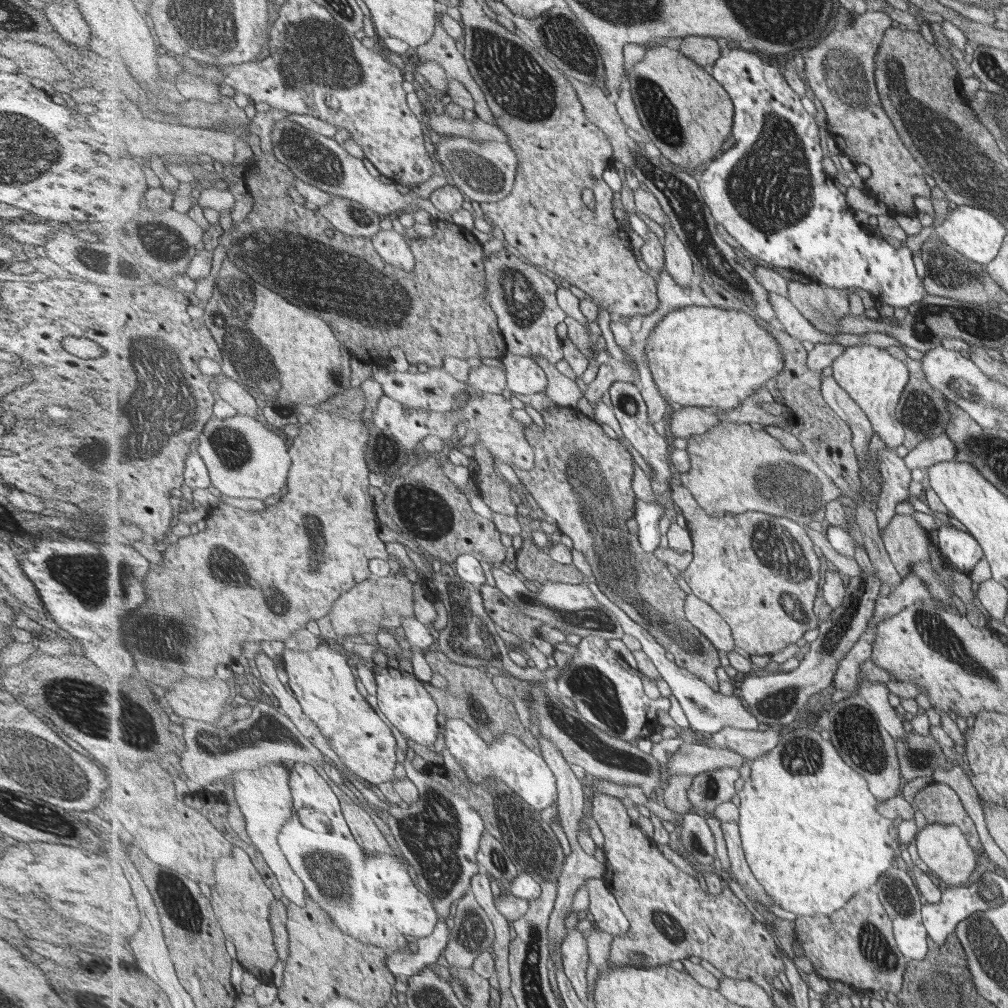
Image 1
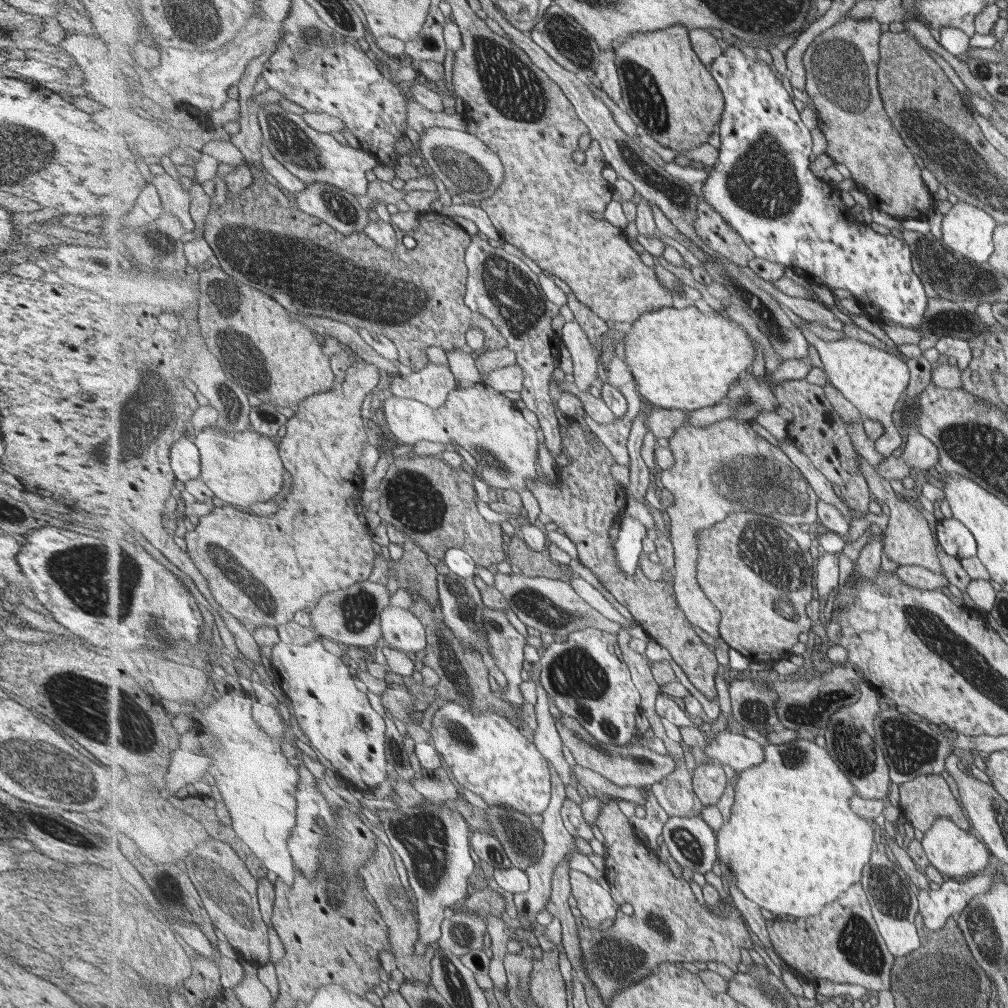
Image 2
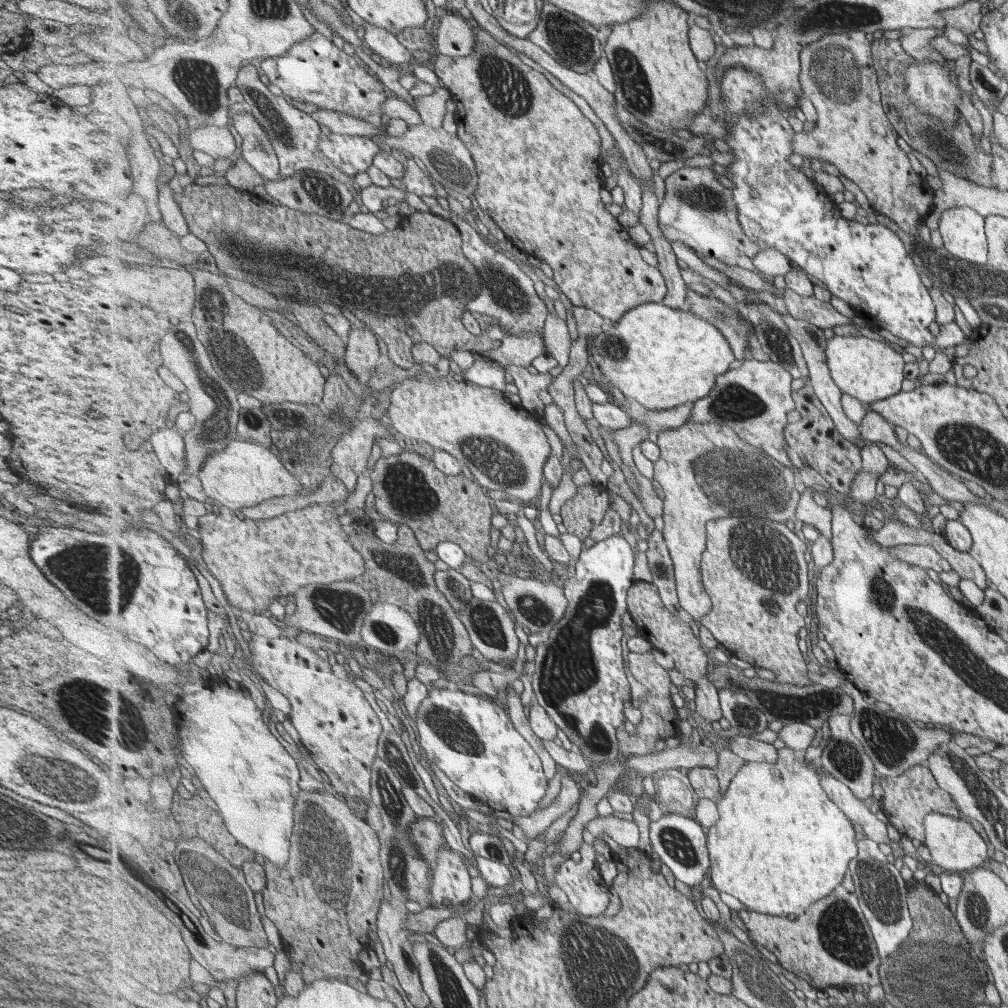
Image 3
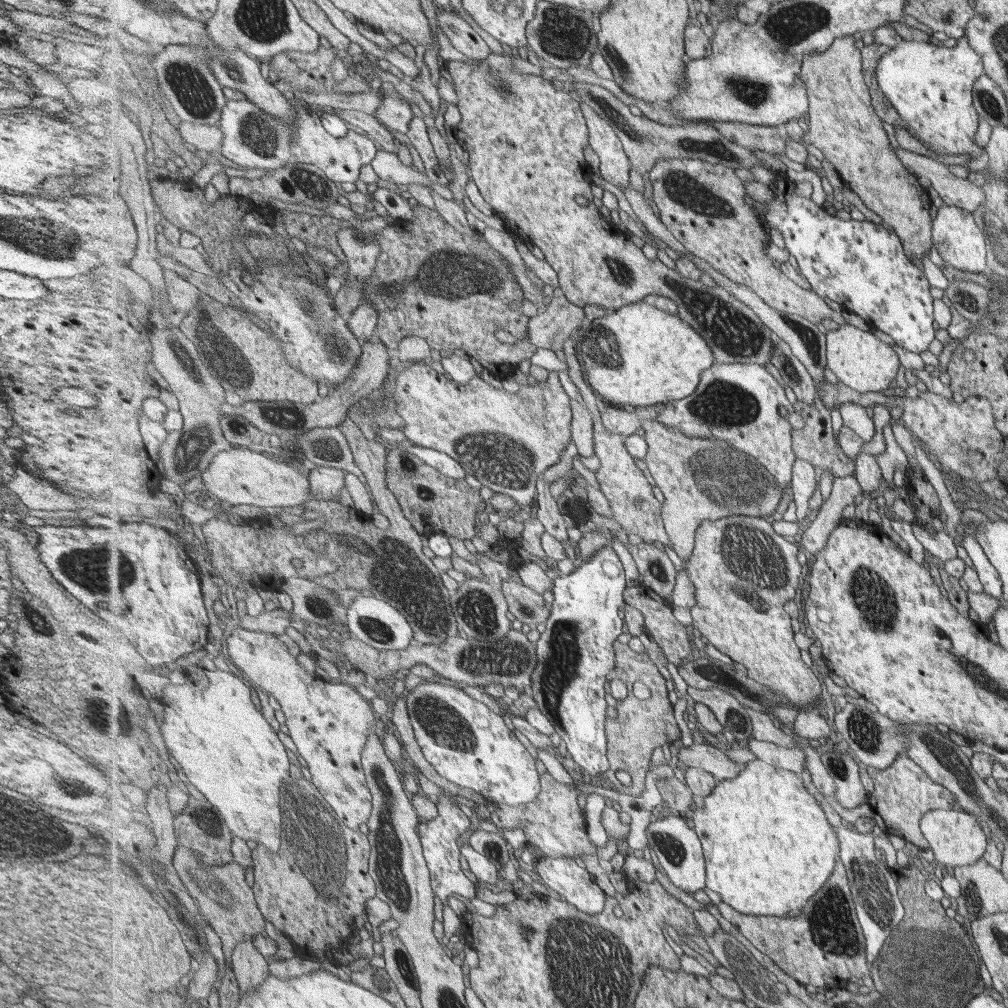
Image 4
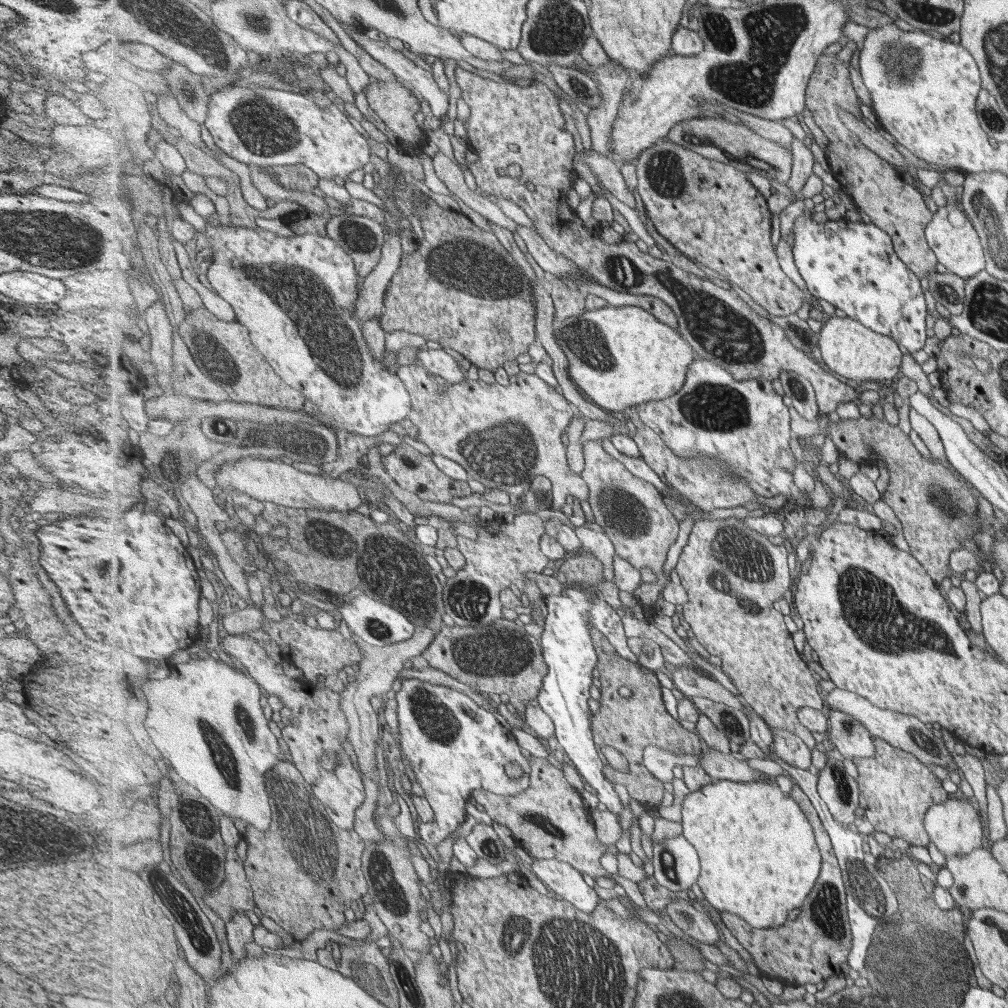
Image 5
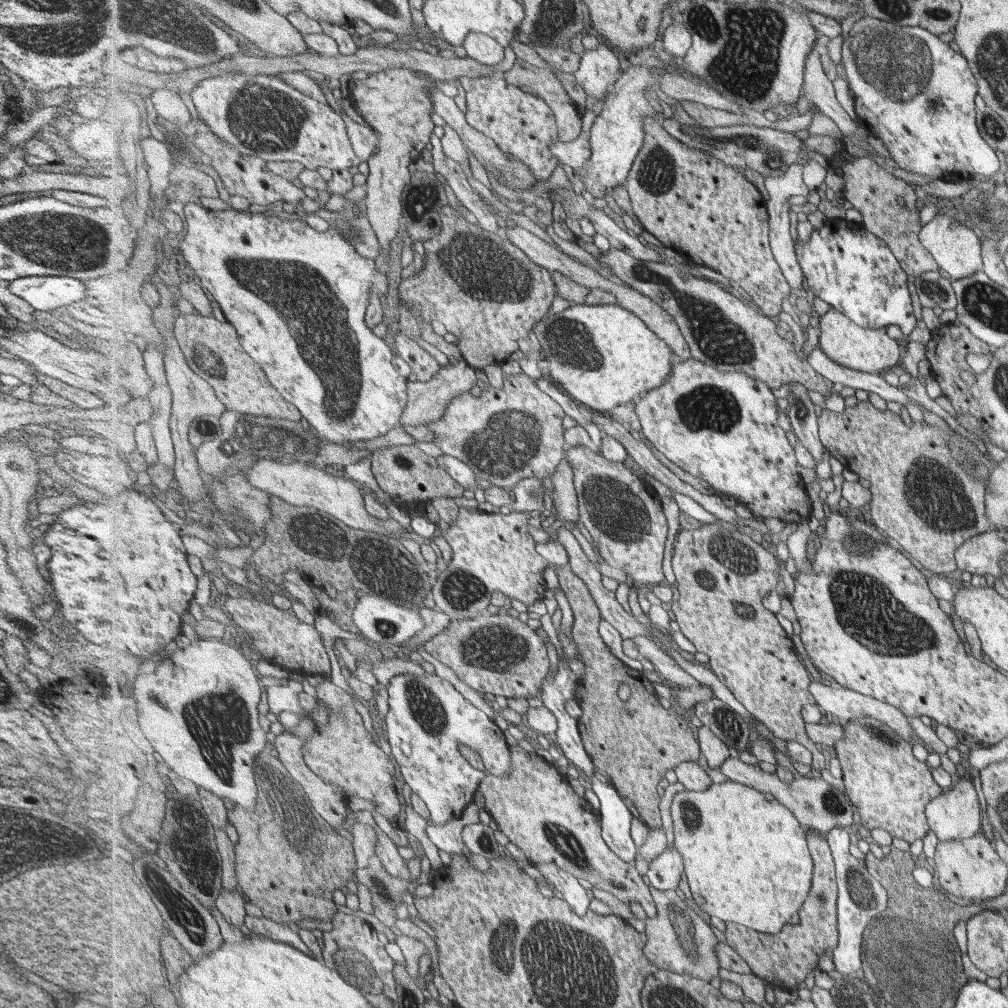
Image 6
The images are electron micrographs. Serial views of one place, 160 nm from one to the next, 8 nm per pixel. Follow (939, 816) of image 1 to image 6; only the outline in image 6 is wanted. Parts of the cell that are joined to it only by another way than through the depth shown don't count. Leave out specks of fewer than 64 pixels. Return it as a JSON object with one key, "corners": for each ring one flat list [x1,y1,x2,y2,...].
{"corners":[[862,716,842,725,846,734,845,738,836,742,832,752,840,761,845,792,859,812,863,820,862,826,867,826,871,830,879,828,879,830,891,832,897,839,918,845,930,830,926,807,933,799,944,794,945,788,941,788,935,782,931,767,925,761,921,762,915,758,913,744,907,742,903,736,899,736,893,727,870,716]]}

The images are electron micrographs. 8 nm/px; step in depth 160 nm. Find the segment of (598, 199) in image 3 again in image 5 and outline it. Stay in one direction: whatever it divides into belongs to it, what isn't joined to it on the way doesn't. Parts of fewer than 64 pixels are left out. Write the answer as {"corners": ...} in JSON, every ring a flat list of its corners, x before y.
{"corners":[[458,66,455,68,455,78,462,91,461,97,470,108,465,130,470,147,476,148,478,154,477,162,469,164,468,168,484,195,492,199,497,196,516,203,529,216,533,230,537,231,553,250,570,258,580,270,584,270,599,284,619,292,653,295,664,300,676,312,680,332,693,346,699,358,715,362,722,368,729,368,729,372,737,380,763,379,771,382,780,380,783,372,797,372,811,382,816,391,820,413,825,415,836,412,837,407,842,403,858,402,861,392,837,380,835,376,827,374,815,360,811,360,805,352,801,352,789,341,783,327,757,314,733,289,725,290,705,278,700,279,687,274,668,259,655,258,639,250,639,246,634,242,622,241,617,247,613,247,602,239,599,240,595,230,587,228,587,224,577,216,577,212,567,204,567,194,571,192,571,188,574,188,578,180,575,166,573,166,575,152,577,152,575,136,565,128,567,118,559,102,562,98,555,94,547,84,534,81,526,88,519,88,517,85,509,84,491,75,481,78]]}

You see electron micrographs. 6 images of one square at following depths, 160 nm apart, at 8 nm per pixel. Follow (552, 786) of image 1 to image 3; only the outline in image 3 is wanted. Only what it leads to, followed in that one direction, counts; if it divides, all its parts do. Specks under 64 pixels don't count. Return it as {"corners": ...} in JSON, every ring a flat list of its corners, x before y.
{"corners":[[448,686,445,689,432,689,428,688,428,695,423,699,417,708,417,724,419,724,419,736,421,742,421,750,425,750,429,760,437,764,445,774,452,780,452,782,460,787,464,792,468,793,474,798,483,801,496,811,506,811,513,816,527,817,533,815,535,810,539,808,541,800,545,798,547,794,547,776,545,776,544,765,541,763,541,757,537,756,537,752,531,748,529,741,522,735,519,734,519,730,515,730,513,722,509,715,505,714,503,706,499,704,495,699,490,699,483,696,480,693,477,693,473,690,461,689,460,687]]}

